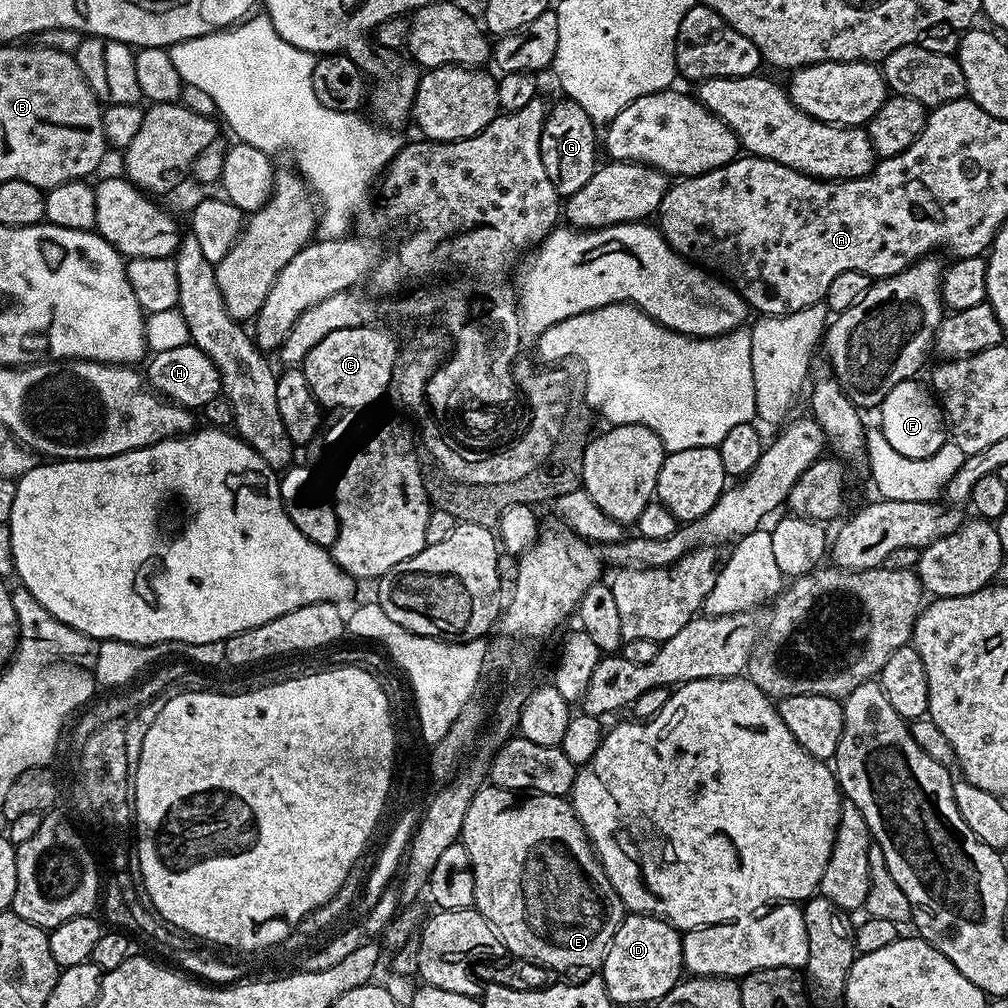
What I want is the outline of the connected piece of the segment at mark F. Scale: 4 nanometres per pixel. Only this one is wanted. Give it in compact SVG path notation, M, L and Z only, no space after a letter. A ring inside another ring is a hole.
M919 379L903 380L886 394L886 398L880 403L878 409L878 427L898 450L898 454L906 454L906 458L930 458L942 450L946 443L946 417L944 409L931 387L927 383L919 384Z

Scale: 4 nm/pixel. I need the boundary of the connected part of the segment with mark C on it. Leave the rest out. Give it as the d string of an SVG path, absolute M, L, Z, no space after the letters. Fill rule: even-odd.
M380 326L334 330L334 334L326 334L326 338L310 350L302 367L321 409L368 408L378 403L388 388L390 392L393 387L398 352L396 356L396 344L391 334L383 332Z

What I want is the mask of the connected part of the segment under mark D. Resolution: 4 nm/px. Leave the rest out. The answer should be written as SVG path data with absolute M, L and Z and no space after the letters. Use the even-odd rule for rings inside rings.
M628 914L608 943L602 975L613 1005L655 1005L670 989L679 984L684 972L682 936L673 924L651 914Z

